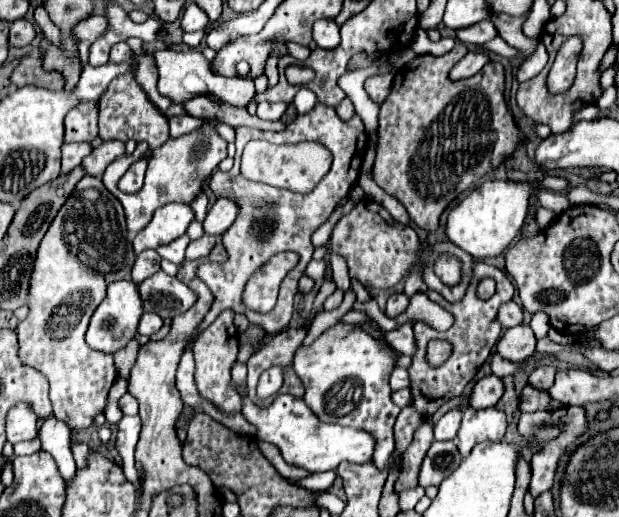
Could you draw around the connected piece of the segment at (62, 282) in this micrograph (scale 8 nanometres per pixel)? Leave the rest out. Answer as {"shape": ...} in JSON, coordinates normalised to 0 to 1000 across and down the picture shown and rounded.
{"shape":[[[139,337],[123,356],[120,371],[97,402],[74,456],[65,468],[55,507],[55,526],[48,538],[48,573],[45,573],[48,607],[26,634],[29,665],[32,665],[32,696],[78,731],[87,805],[103,812],[113,828],[132,832],[149,824],[149,809],[158,797],[168,797],[171,789],[174,754],[187,735],[187,708],[181,704],[178,685],[155,681],[139,665],[136,642],[142,634],[149,603],[171,573],[171,553],[184,542],[200,542],[204,530],[210,530],[216,503],[220,495],[213,484],[213,468],[207,460],[197,395],[168,364],[158,340]]]}

